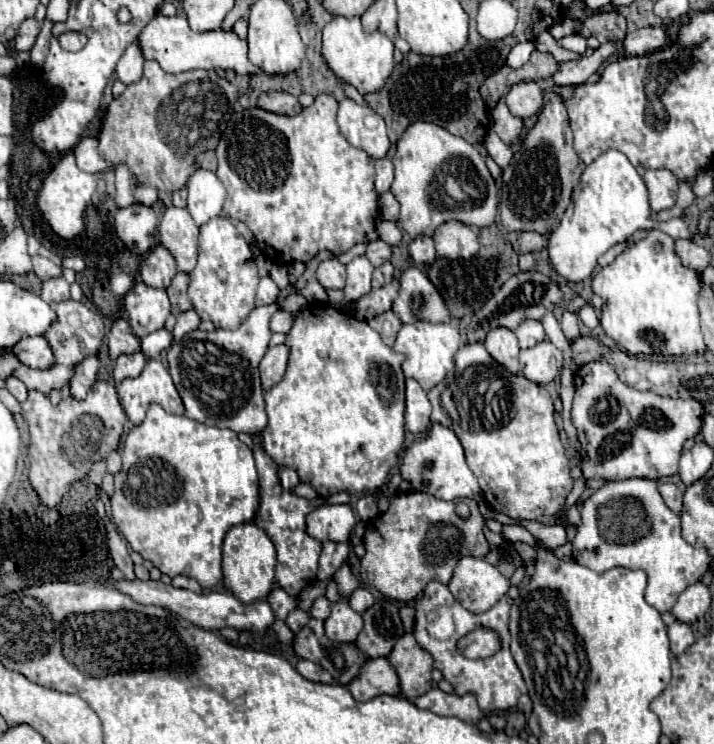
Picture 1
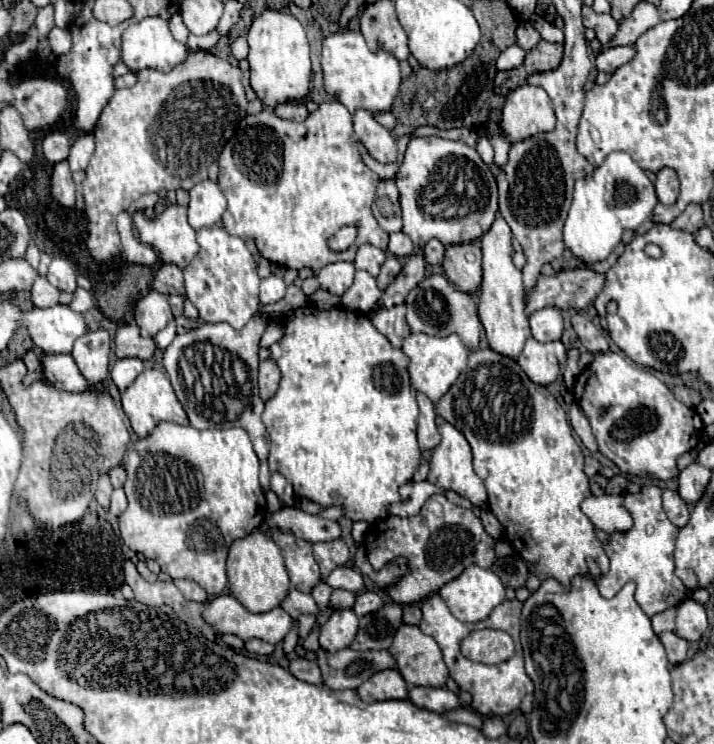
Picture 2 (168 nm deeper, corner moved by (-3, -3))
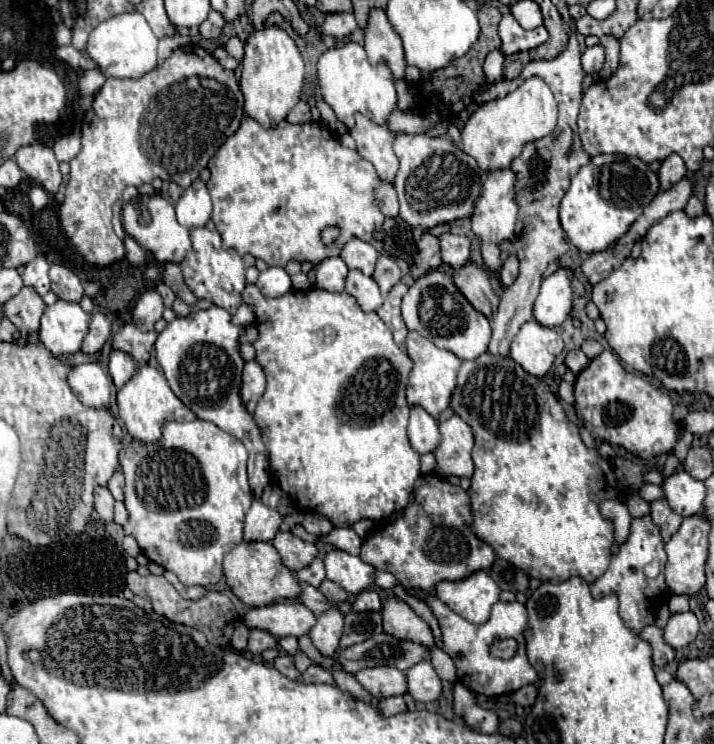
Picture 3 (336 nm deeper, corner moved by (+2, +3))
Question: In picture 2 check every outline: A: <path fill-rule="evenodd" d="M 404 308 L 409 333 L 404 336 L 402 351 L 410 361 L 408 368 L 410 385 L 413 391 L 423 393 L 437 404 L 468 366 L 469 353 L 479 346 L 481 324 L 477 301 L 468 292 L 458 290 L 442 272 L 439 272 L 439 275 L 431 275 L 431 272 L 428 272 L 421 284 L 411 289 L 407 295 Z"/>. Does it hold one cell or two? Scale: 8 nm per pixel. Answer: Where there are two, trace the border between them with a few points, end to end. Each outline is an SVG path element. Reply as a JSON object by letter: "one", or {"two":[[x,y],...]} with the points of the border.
{"A":{"two":[[409,332],[419,331],[436,336],[445,336],[454,332],[470,351]]}}

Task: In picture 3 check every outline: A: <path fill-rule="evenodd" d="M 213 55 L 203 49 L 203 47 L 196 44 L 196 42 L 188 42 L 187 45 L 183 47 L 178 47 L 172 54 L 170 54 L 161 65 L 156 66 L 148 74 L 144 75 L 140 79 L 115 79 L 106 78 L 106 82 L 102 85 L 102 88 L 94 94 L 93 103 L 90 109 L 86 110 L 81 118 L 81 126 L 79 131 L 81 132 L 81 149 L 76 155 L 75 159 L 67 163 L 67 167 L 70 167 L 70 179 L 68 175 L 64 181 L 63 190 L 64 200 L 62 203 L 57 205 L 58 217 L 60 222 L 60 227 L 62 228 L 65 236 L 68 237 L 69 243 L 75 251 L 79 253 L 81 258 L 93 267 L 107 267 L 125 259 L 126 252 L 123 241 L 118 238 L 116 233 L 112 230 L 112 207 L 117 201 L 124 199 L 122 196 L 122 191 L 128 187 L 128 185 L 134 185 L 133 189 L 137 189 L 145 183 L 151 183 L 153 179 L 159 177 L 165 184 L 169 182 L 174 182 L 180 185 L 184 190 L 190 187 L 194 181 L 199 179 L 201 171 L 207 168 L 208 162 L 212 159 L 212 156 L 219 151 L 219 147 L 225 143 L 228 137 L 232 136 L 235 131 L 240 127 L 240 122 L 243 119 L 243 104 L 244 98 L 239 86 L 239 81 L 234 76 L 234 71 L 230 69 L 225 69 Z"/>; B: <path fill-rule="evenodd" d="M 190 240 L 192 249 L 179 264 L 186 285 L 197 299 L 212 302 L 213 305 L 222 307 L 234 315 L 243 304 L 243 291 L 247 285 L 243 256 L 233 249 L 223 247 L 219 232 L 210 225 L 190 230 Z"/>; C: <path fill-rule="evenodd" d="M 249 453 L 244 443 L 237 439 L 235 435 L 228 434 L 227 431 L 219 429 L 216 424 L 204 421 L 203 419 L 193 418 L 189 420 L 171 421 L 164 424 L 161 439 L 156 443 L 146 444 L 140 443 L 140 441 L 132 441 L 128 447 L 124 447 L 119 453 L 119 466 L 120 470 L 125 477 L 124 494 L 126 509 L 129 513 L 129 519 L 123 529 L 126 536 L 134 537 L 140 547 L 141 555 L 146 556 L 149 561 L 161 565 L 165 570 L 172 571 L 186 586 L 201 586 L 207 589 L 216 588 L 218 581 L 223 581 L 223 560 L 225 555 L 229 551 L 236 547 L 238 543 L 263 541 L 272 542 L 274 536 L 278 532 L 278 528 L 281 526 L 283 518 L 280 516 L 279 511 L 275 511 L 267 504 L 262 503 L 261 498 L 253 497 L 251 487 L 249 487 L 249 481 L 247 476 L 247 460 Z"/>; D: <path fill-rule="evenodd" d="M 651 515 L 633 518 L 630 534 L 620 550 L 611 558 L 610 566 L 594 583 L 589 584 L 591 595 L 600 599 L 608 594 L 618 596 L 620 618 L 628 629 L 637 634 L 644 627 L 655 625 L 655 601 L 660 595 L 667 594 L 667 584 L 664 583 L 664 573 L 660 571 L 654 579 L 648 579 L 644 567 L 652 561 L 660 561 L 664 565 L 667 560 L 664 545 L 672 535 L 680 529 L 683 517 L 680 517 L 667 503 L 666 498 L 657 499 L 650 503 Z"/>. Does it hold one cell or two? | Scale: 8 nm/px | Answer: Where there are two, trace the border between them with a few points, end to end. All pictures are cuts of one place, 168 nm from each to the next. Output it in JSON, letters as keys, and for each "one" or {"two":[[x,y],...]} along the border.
{"A":"one","B":"one","C":{"two":[[255,498],[245,514],[242,530],[243,539]]},"D":{"two":[[650,515],[658,530],[664,544]]}}

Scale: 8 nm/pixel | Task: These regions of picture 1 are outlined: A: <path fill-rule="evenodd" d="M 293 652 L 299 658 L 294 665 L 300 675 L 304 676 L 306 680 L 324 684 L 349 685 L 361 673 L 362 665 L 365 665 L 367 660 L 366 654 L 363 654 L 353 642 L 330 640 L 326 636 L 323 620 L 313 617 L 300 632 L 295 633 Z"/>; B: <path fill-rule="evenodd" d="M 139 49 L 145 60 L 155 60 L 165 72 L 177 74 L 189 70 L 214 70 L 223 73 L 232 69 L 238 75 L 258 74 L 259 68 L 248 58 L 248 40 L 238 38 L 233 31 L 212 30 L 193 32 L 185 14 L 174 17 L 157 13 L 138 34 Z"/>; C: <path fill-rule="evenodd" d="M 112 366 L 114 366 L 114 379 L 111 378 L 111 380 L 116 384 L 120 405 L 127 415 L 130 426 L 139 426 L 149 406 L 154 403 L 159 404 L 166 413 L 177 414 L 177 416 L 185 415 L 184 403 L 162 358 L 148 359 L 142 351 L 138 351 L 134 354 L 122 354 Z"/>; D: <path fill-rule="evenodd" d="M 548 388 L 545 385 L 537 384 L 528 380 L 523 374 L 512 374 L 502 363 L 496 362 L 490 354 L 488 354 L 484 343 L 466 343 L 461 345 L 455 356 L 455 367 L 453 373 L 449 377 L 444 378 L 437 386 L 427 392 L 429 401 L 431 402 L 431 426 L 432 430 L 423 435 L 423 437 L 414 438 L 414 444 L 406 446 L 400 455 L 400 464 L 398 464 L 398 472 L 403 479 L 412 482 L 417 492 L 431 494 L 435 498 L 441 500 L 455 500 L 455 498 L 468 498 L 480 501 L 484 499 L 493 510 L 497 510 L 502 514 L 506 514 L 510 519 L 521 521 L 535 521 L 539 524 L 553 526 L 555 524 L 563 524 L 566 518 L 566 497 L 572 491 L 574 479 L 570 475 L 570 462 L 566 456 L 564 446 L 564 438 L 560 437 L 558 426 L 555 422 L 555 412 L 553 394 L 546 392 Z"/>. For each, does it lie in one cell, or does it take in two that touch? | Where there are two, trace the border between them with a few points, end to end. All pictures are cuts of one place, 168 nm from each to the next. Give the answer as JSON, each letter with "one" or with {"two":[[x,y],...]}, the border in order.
{"A":{"two":[[299,658],[309,659],[321,665],[335,682]]},"B":"one","C":{"two":[[148,359],[138,375],[126,377],[116,384]]},"D":{"two":[[431,423],[446,425],[457,435],[467,466],[477,479],[482,498]]}}

